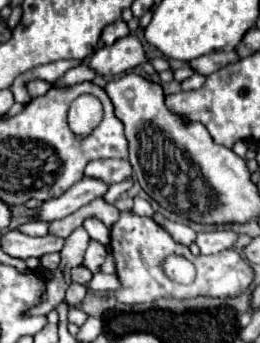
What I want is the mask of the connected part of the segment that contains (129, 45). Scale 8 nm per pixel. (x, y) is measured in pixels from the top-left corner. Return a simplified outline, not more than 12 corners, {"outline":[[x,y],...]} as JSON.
{"outline":[[134,34],[96,50],[88,64],[104,78],[124,74],[142,62],[158,73],[164,57],[148,59]]}

